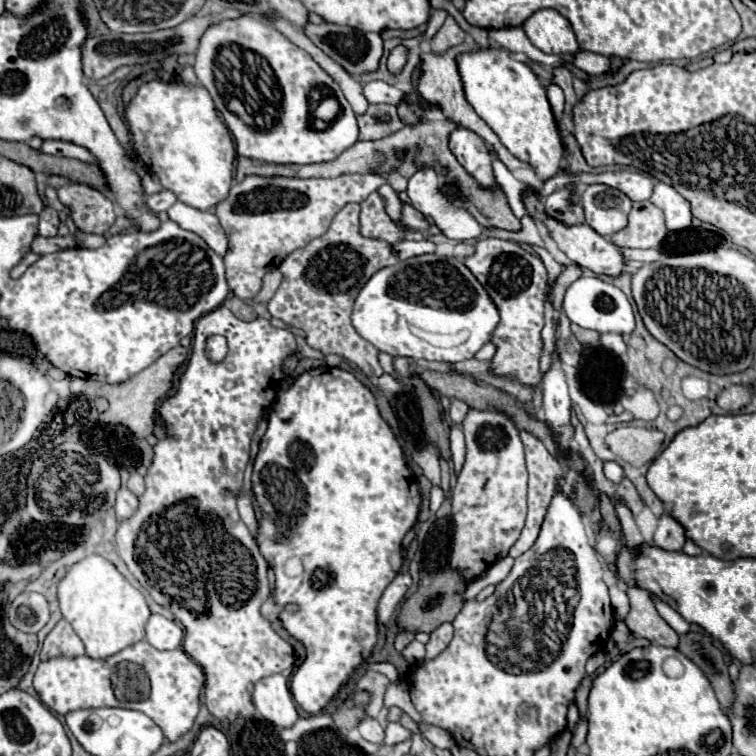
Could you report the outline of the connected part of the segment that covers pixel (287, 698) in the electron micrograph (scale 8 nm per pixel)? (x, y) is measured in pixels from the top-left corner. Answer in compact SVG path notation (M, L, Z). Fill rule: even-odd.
M270 675L256 683L254 705L258 713L276 727L290 729L298 719L298 709L288 687L288 677Z

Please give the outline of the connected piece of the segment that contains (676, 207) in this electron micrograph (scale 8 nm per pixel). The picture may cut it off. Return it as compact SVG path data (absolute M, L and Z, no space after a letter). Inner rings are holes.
M658 181L654 185L654 193L652 193L650 201L664 211L668 231L682 231L692 225L690 203L672 185Z

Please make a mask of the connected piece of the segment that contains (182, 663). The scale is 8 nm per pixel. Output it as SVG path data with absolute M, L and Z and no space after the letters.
M138 641L108 659L60 655L42 661L34 677L34 689L40 695L40 701L60 715L98 707L142 711L162 729L164 737L174 743L194 725L204 681L200 665L196 665L182 649L158 651L150 643Z

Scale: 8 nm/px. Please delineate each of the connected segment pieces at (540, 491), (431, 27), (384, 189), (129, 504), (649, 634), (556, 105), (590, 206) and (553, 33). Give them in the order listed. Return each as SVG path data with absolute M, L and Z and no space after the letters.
M520 431L520 437L522 437L522 443L524 443L524 451L526 451L526 467L528 467L528 519L526 519L526 525L522 529L522 535L520 539L514 543L514 547L510 549L510 557L520 557L524 551L528 551L534 541L538 539L538 533L540 533L540 525L542 525L542 519L546 515L546 509L550 505L550 499L556 491L558 485L564 483L564 477L566 477L566 471L560 467L560 461L548 453L548 449L544 447L544 443L540 443L540 439L528 431Z
M436 9L427 23L427 30L424 33L424 41L430 41L437 31L442 27L447 17L446 11Z
M384 183L378 189L378 195L386 201L386 213L390 215L390 219L394 219L398 223L398 219L400 219L400 207L402 207L402 203L398 199L398 193L388 183Z
M122 487L120 491L118 491L118 497L116 497L116 517L118 517L118 521L120 519L128 519L128 517L132 517L134 513L136 513L136 507L138 507L138 497L136 495L132 495L126 487Z
M630 587L626 589L628 597L630 597L630 613L626 617L626 625L628 629L638 637L646 637L656 645L662 647L678 647L678 633L672 631L672 627L660 617L660 613L654 607L654 601L650 599L648 591L644 589L636 589Z
M552 83L552 85L548 85L546 93L548 93L548 101L550 101L550 105L552 105L552 111L554 111L556 119L558 119L560 131L562 131L562 135L566 135L564 121L562 121L562 109L564 109L564 95L562 95L562 89L560 89L558 85L554 85L554 83Z
M588 185L582 191L582 207L586 223L602 237L614 235L628 223L632 201L622 191L608 185Z
M554 9L536 11L522 25L522 29L526 31L532 45L544 53L564 55L564 53L576 53L580 49L570 21Z

